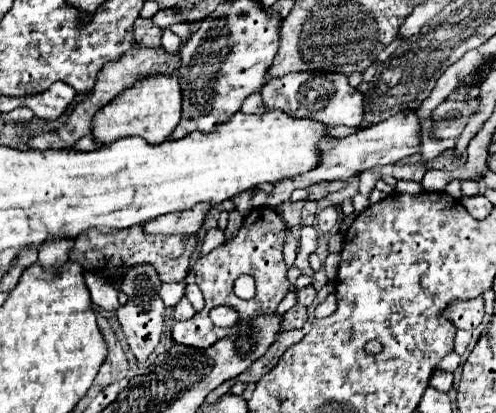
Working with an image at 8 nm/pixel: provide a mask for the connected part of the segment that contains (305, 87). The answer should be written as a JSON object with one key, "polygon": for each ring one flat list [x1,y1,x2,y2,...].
{"polygon":[[289,73,279,79,271,79,263,89,261,97,265,111,287,111,299,119,315,119,325,125,347,125,359,127,363,121,363,95,347,83,341,73]]}

